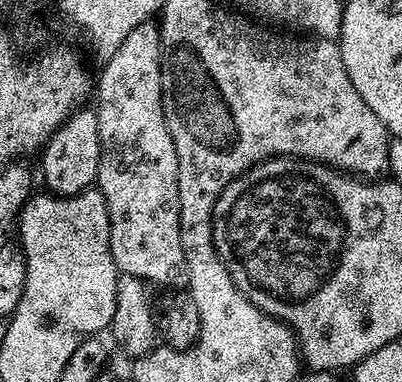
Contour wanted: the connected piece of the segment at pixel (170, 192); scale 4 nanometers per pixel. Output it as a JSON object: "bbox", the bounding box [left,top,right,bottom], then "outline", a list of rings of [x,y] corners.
{"bbox":[96,22,187,289],"outline":[[[157,22],[141,23],[124,37],[120,49],[112,53],[110,59],[101,64],[102,72],[96,75],[96,99],[98,95],[98,124],[100,125],[100,169],[98,170],[97,190],[101,191],[104,201],[108,205],[110,214],[110,248],[114,264],[123,275],[131,275],[145,281],[147,284],[159,283],[162,289],[182,289],[187,286],[186,262],[184,261],[184,245],[180,245],[180,189],[178,188],[178,162],[176,161],[176,145],[172,145],[172,133],[168,133],[168,121],[164,117],[164,105],[162,104],[162,86],[160,85],[160,73],[162,72],[162,50],[160,49],[160,33]]]}

